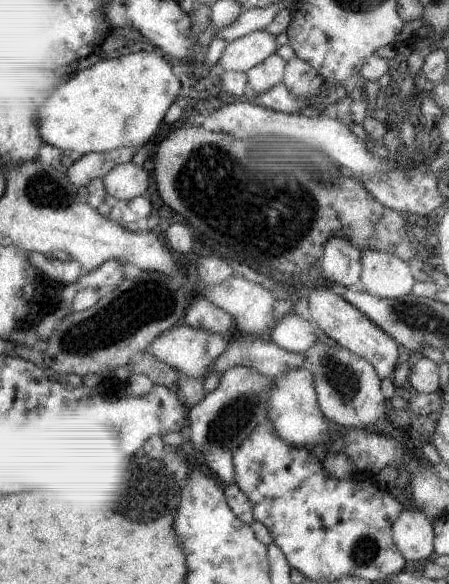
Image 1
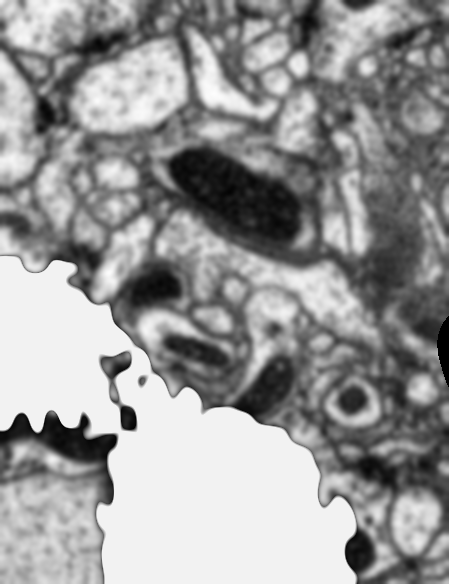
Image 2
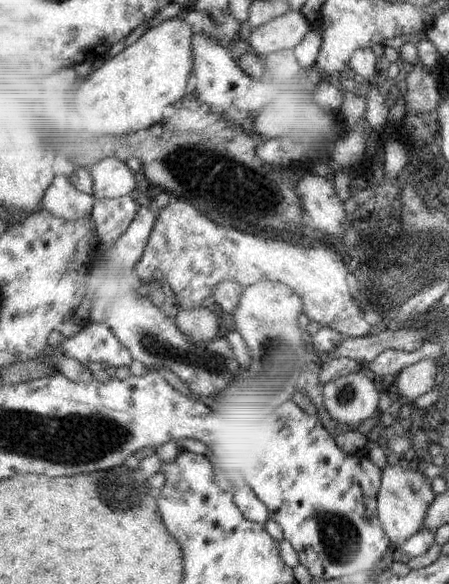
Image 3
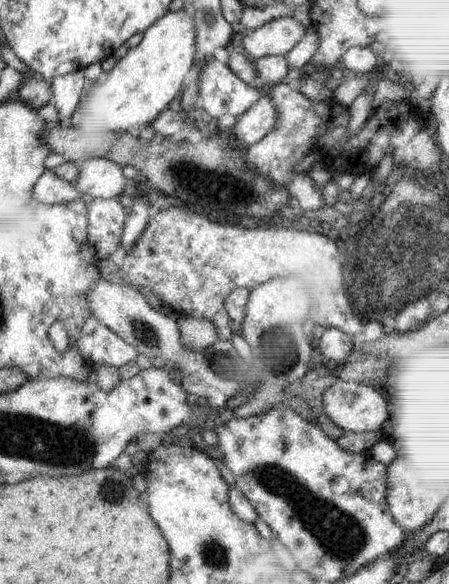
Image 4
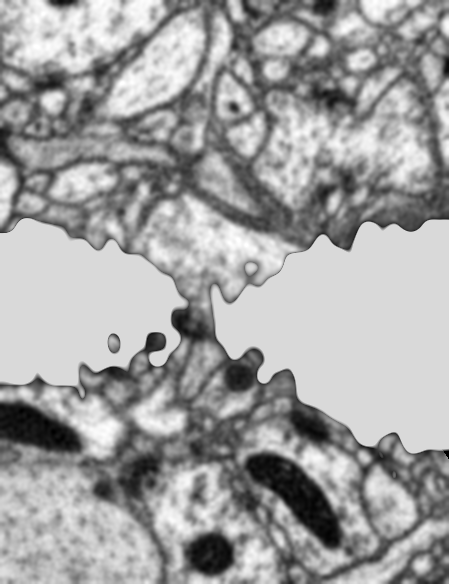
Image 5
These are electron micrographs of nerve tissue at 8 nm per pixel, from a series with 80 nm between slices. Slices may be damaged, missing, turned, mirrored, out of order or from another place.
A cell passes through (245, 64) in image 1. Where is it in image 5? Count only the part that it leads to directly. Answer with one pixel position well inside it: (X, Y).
(284, 38)

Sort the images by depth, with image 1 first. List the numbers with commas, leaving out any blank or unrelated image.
1, 2, 3, 4, 5

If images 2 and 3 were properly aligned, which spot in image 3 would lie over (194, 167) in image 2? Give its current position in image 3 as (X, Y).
(188, 162)

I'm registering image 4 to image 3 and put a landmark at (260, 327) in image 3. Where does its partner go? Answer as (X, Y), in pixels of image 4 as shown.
(259, 330)

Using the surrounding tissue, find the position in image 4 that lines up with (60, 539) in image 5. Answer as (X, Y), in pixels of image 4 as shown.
(71, 551)

